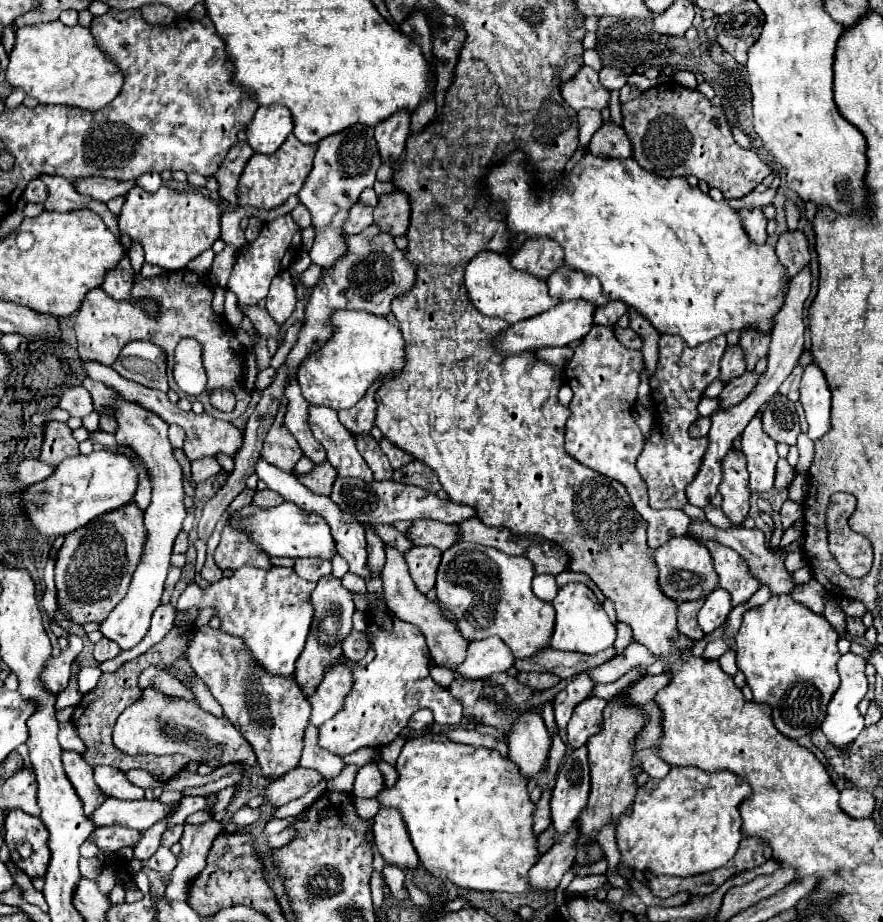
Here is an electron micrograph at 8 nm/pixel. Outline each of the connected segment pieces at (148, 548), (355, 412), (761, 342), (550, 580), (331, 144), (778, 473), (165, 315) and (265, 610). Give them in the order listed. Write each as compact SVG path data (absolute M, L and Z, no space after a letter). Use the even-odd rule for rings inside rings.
M85 378L83 386L89 390L89 394L93 396L93 406L97 414L103 414L105 408L113 410L113 418L117 420L117 432L115 432L115 440L117 444L123 444L127 448L131 448L145 464L147 468L151 468L151 486L153 486L153 498L151 504L145 512L145 528L147 528L147 544L143 550L143 560L137 566L129 592L127 596L115 606L115 610L101 622L101 634L113 642L117 642L123 650L137 646L147 630L149 630L149 622L151 622L151 614L153 610L161 604L161 594L163 594L163 586L165 586L165 578L167 578L167 570L171 564L171 552L173 552L173 542L177 538L177 534L181 532L181 524L187 516L185 506L183 506L183 472L179 462L173 456L173 446L167 438L167 428L169 424L165 420L161 420L155 412L141 408L135 402L129 402L125 398L121 398L121 394L97 380Z
M375 384L375 388L371 388L371 392L367 392L367 396L363 396L363 400L359 400L359 404L355 404L349 410L339 412L341 424L357 436L359 434L369 434L371 428L373 428L375 392L377 392L377 384Z
M741 332L739 346L743 348L747 370L753 370L757 360L767 354L769 340L771 340L771 336L759 336L757 332Z
M539 574L533 578L533 594L545 602L551 602L557 596L557 584L555 576L551 574Z
M347 128L335 136L327 136L319 142L313 170L309 172L303 188L299 190L299 202L311 212L315 228L315 244L309 252L311 262L327 268L343 254L345 234L339 232L339 224L347 218L347 208L359 198L365 188L373 188L375 172L379 170L379 150L375 148L373 128Z
M779 458L775 468L775 488L787 488L795 478L795 470L789 466L785 458Z
M189 270L165 272L155 278L139 276L133 286L133 302L131 300L123 300L123 302L111 300L111 296L107 296L101 288L91 290L85 296L83 306L79 308L77 318L75 318L75 334L79 340L81 360L85 362L95 360L99 364L111 366L127 342L149 340L165 350L167 362L173 362L173 352L175 352L177 342L185 336L191 336L203 346L203 366L207 372L207 388L203 394L199 394L197 400L205 406L205 412L209 416L219 418L219 420L229 420L229 422L237 420L251 402L251 394L245 390L243 374L241 374L241 366L243 366L247 352L237 342L235 332L225 320L225 316L219 316L211 310L213 292L203 282L205 282L203 276L197 276ZM141 300L155 300L159 304L157 314L151 314L145 308L141 308L139 304ZM215 388L231 388L235 392L237 406L231 414L219 412L209 404L209 394Z
M243 566L235 570L233 576L221 578L209 588L201 588L197 584L187 586L187 590L177 600L177 610L201 610L205 606L215 606L223 632L243 638L251 654L267 672L291 676L295 670L295 660L305 646L309 626L313 622L311 592L315 586L315 582L299 578L293 568L259 570L253 566Z

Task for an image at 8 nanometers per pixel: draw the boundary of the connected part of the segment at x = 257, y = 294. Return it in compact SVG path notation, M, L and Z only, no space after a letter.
M291 214L279 216L273 222L263 224L255 242L239 250L239 258L227 280L227 288L237 296L241 306L257 304L267 296L273 276L279 274L281 270L287 270L291 262L299 256L299 252L301 252L301 228L293 222Z

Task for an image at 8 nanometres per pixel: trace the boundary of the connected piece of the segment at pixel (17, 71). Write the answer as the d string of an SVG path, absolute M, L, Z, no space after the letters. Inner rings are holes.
M59 20L23 26L15 32L15 48L9 54L7 80L23 88L41 104L63 104L95 112L107 106L123 86L119 66L97 46L85 26L65 26Z

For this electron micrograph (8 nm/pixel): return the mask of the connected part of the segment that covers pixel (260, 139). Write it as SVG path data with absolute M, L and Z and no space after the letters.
M279 104L259 106L251 124L247 124L245 128L249 146L259 154L273 154L291 132L291 112L289 108Z

